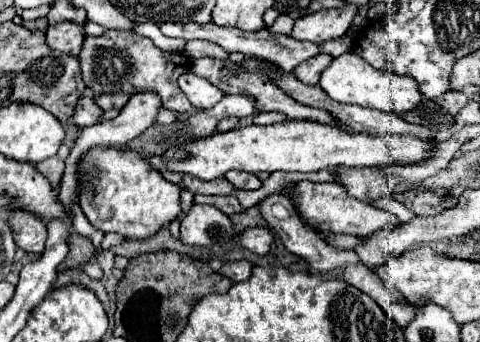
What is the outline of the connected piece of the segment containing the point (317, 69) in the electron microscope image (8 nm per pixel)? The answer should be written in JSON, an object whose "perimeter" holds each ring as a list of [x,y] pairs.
{"perimeter":[[[318,54],[318,56],[314,56],[314,58],[310,58],[310,60],[302,62],[302,64],[298,64],[294,68],[294,74],[296,74],[296,78],[300,78],[306,84],[318,84],[320,74],[324,72],[324,68],[330,62],[332,62],[330,54]]]}

